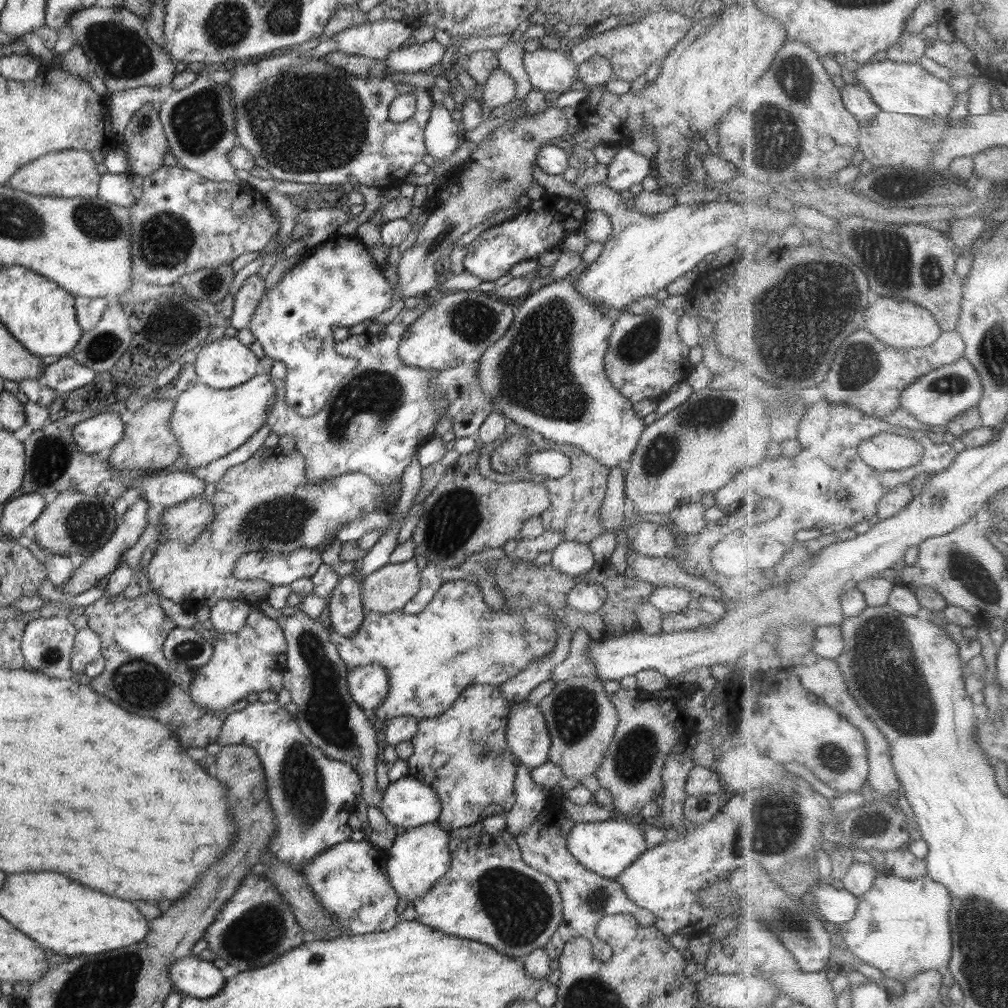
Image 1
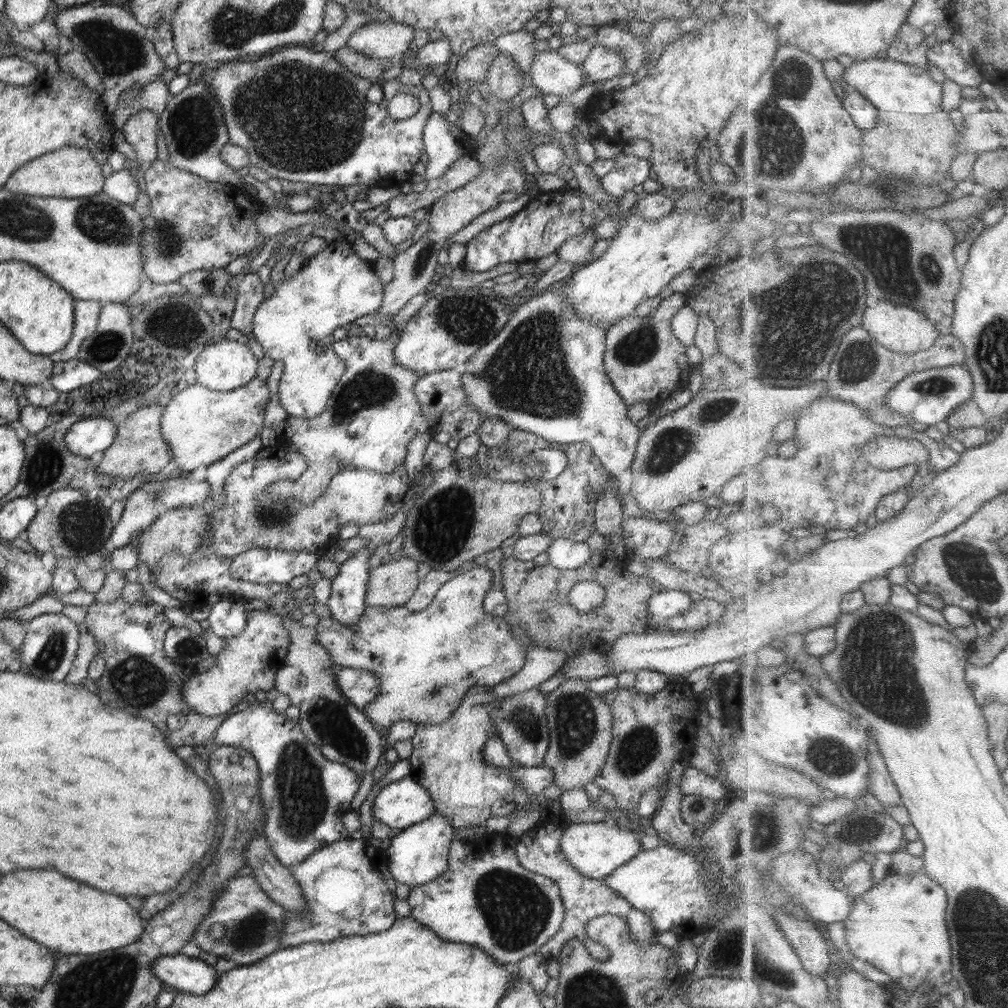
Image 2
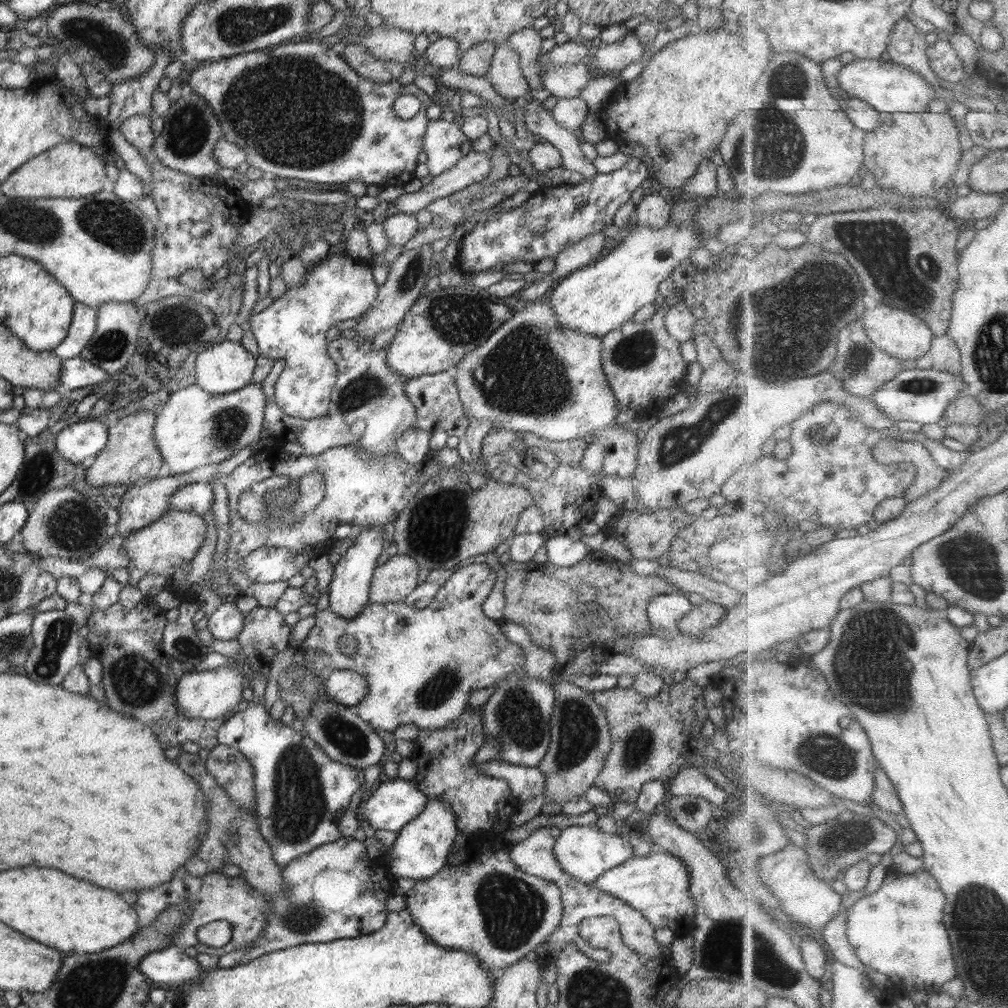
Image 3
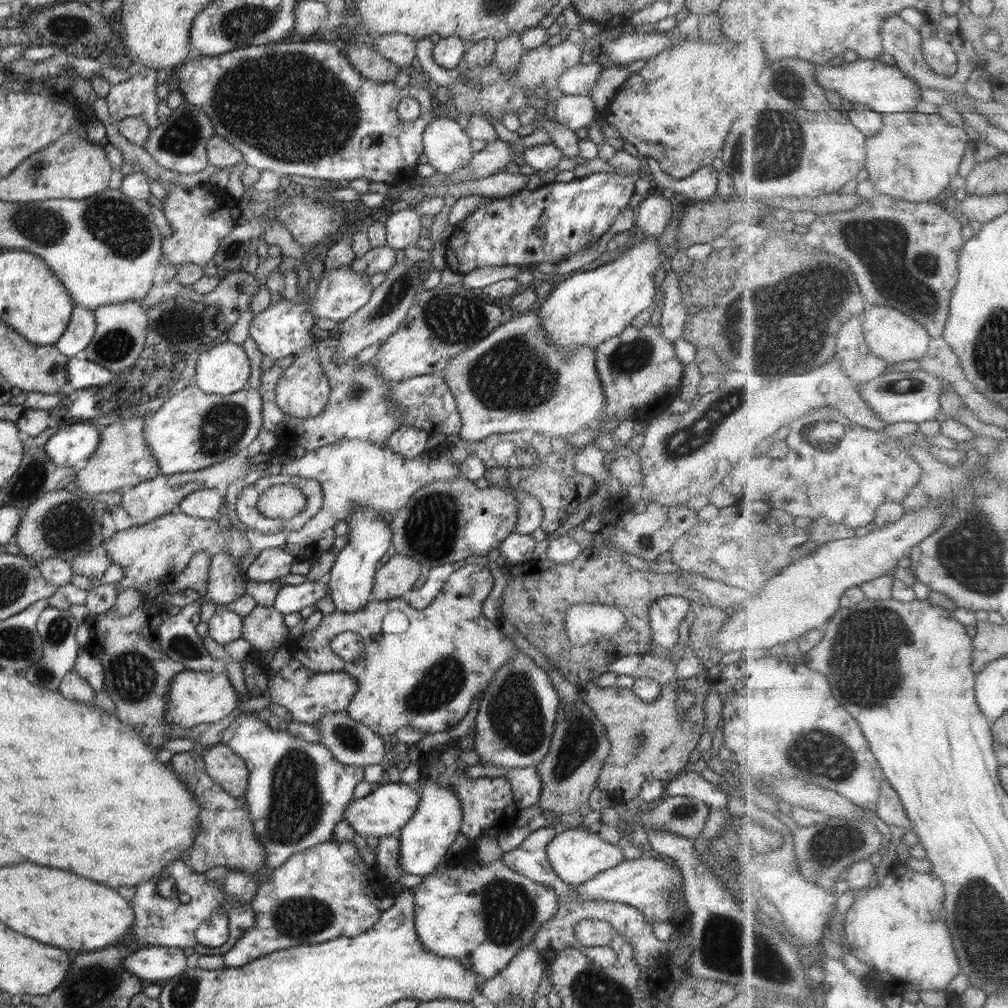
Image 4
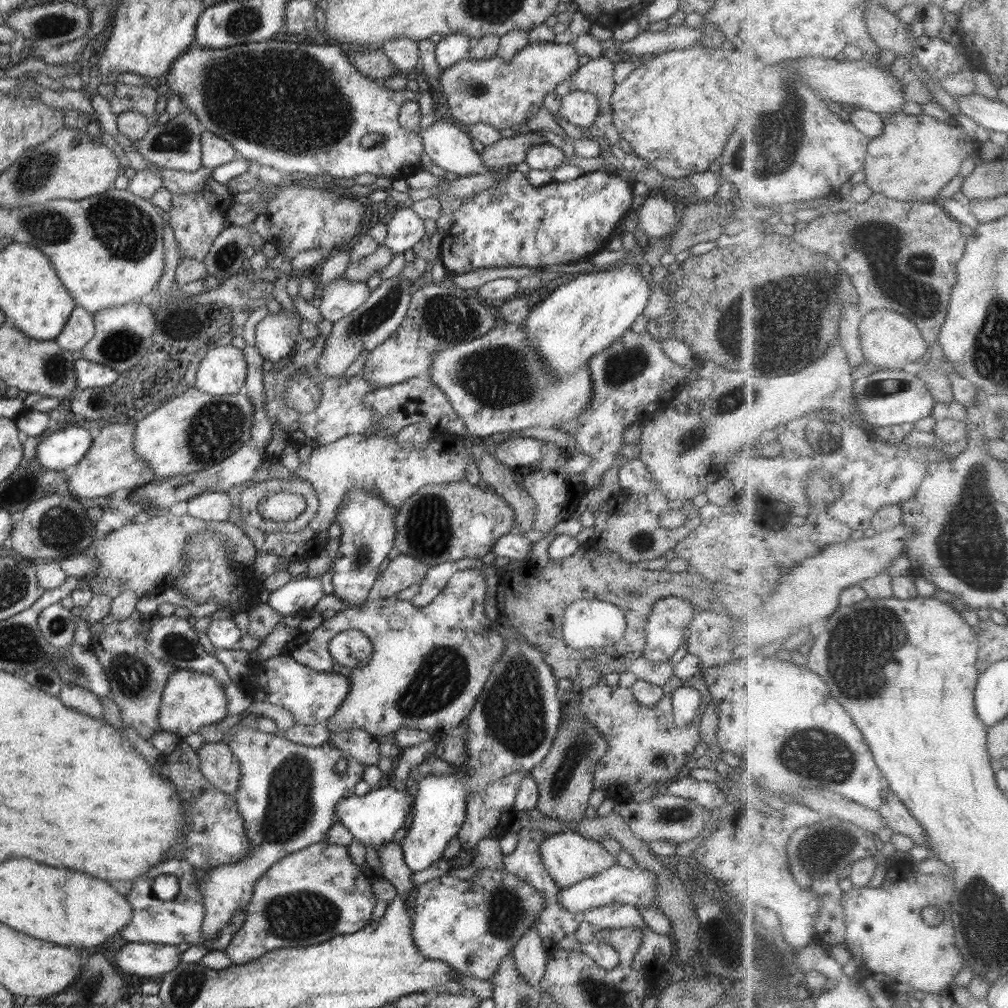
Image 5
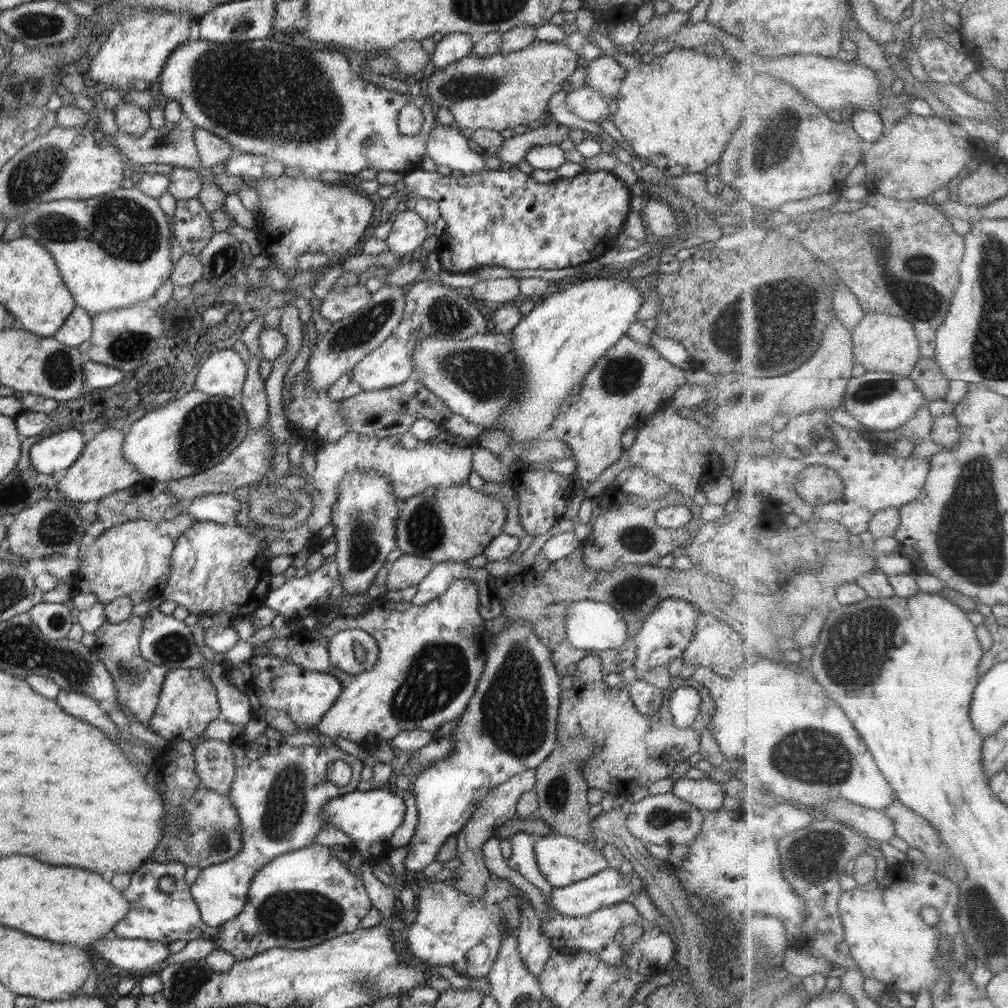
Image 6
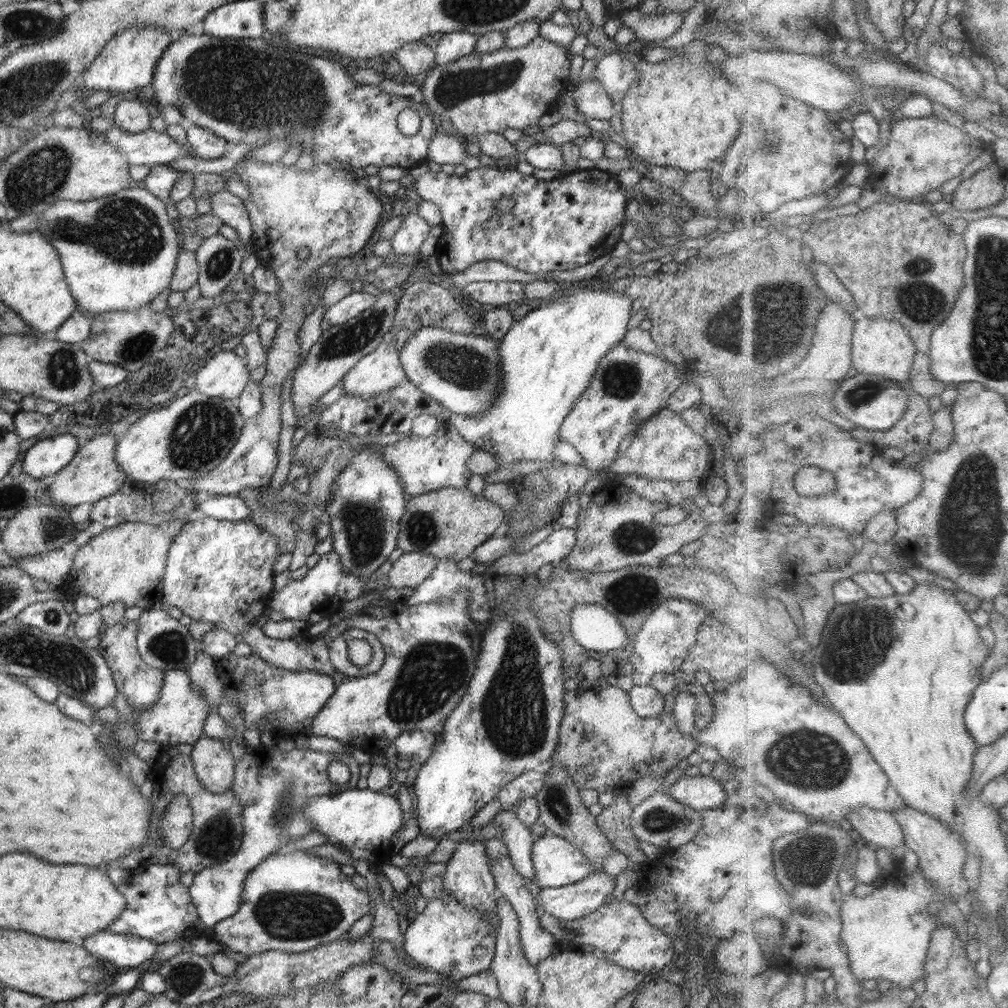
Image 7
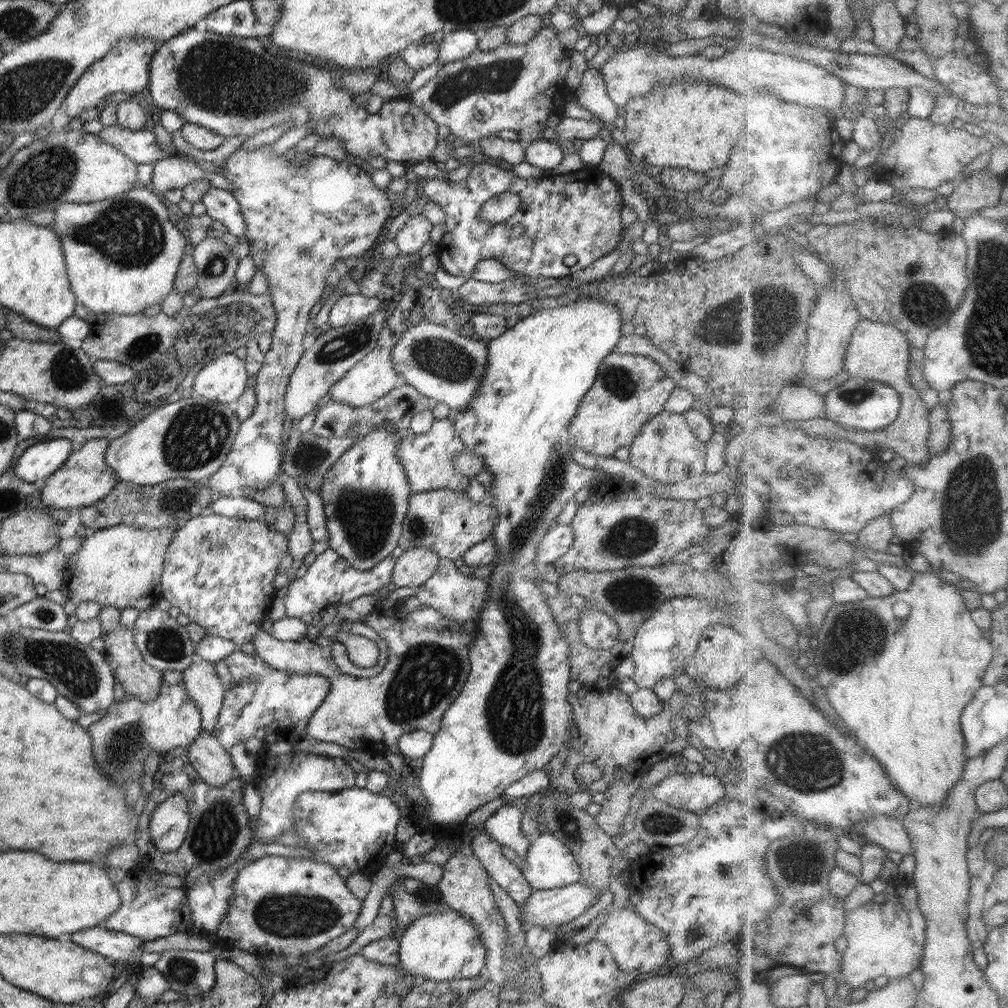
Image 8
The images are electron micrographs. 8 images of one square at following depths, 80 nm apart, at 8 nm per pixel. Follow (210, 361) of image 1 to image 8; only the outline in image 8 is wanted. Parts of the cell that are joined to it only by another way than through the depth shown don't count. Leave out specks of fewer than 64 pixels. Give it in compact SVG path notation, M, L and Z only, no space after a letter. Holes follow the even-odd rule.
M224 354L200 370L194 382L194 393L224 405L238 401L247 390L247 368L245 360L234 354Z

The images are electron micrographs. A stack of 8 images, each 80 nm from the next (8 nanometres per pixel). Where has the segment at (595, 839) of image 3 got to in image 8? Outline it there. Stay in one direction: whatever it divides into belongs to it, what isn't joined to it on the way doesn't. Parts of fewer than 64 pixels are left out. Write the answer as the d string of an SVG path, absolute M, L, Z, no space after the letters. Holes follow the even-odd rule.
M537 833L528 845L528 854L519 866L534 890L551 890L576 884L582 878L580 866L558 836Z

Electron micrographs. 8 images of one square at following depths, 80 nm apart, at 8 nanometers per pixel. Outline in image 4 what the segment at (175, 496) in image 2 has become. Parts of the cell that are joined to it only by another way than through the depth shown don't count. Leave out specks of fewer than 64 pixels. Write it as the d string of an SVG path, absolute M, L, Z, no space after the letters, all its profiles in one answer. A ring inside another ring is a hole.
M200 490L192 491L192 494L185 496L180 502L180 510L193 518L214 520L222 515L222 510L227 510L224 502L224 496L218 490Z

